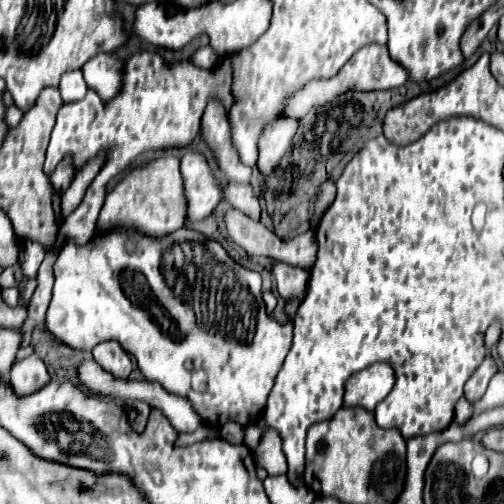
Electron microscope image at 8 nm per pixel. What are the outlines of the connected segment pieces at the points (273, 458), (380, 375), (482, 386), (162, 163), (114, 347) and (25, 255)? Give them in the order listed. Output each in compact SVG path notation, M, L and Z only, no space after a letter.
M272 428L268 432L264 432L258 448L254 450L254 460L258 466L266 468L268 474L284 474L286 472L286 460L284 460L284 452L280 448L278 432L272 432Z
M372 364L348 378L344 386L344 406L362 406L374 412L376 404L392 390L394 372L388 364Z
M486 358L478 368L476 372L468 378L466 386L464 386L464 396L468 402L476 402L482 398L482 394L486 392L486 386L490 382L490 376L494 376L496 372L496 364L492 358Z
M166 156L152 160L138 170L132 170L108 196L98 216L96 232L108 232L112 228L136 228L148 236L168 236L184 226L186 198L182 192L180 160Z
M102 342L92 350L92 356L96 358L96 362L100 366L104 366L104 370L112 372L118 378L128 378L132 372L132 362L128 352L124 352L124 348L120 348L120 344L114 342Z
M26 242L24 244L24 250L20 254L20 266L22 266L22 272L26 278L36 278L36 272L38 272L38 266L42 264L44 260L44 250L40 244L36 242Z

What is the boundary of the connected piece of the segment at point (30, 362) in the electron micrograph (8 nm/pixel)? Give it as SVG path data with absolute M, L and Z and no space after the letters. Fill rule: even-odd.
M34 354L16 362L10 370L10 384L16 396L28 396L32 392L38 392L48 382L50 382L48 370L44 362Z

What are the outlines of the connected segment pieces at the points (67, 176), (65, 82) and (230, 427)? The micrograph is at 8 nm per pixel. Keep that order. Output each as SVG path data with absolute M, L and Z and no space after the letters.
M66 158L58 168L56 168L56 172L50 176L50 180L52 180L52 184L54 184L54 188L58 190L58 192L64 192L66 188L68 188L68 184L72 182L72 178L74 178L74 172L72 172L72 166L70 166L70 160Z
M72 70L72 72L66 72L60 80L60 94L62 94L62 100L64 102L74 102L74 100L82 100L88 86L82 78L82 70Z
M230 420L228 424L224 424L224 426L220 428L220 434L222 434L224 440L228 440L228 442L232 442L232 444L240 444L240 440L244 438L244 426L238 426L238 424L234 424L234 422Z

